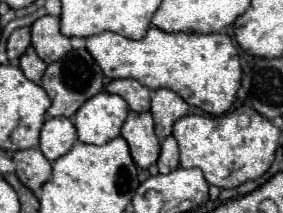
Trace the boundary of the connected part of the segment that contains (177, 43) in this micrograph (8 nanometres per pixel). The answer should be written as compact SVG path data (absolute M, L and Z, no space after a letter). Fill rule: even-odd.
M150 27L144 39L134 41L112 31L104 31L88 37L86 49L108 79L130 77L148 89L172 89L188 105L194 105L210 115L226 113L240 87L242 69L238 49L226 33L166 33L158 27Z

